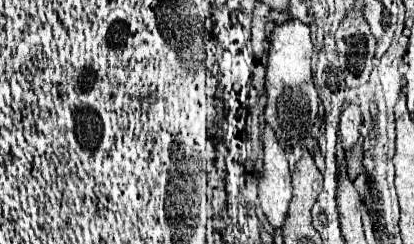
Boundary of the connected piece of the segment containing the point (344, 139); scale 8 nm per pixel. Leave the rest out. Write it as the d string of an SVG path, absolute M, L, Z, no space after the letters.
M349 105L343 113L341 113L341 123L339 123L339 145L343 149L351 149L357 139L359 139L359 127L363 123L361 111L357 105Z

